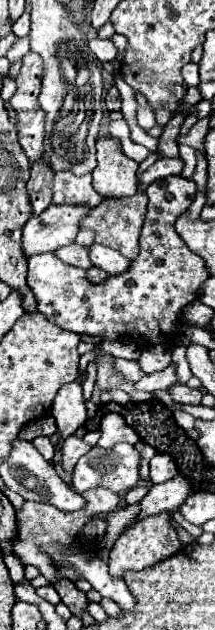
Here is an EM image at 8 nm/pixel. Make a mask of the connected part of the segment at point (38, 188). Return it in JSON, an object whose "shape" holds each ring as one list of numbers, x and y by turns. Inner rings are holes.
{"shape":[[40,157,40,161,32,163,28,193,30,193,34,215,44,211,52,203,52,177,54,177,54,171,48,165,46,157]]}

